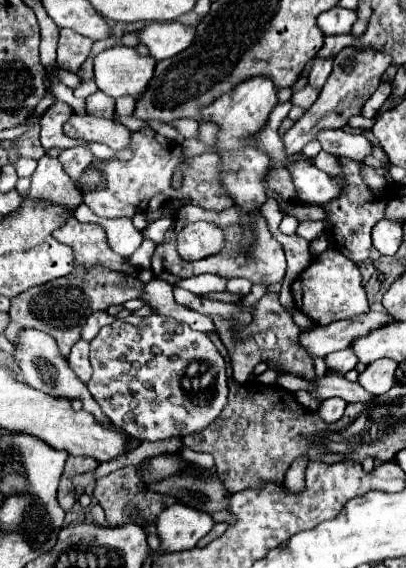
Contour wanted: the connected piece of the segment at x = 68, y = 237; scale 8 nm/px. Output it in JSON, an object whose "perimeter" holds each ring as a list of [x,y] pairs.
{"perimeter":[[[69,217],[65,225],[53,231],[53,237],[73,249],[75,265],[103,265],[103,269],[113,269],[117,273],[129,273],[137,277],[137,269],[125,269],[125,257],[113,253],[107,245],[105,231],[95,223],[79,223],[75,217]]]}

